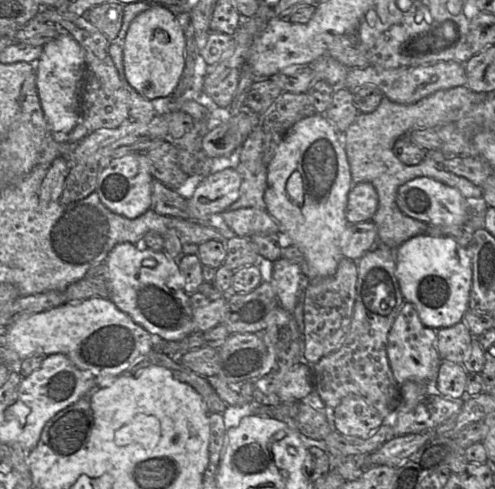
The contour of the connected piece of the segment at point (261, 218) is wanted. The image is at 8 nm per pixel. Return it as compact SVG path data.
M227 209L221 213L220 219L241 237L250 237L257 233L279 233L277 222L266 209Z

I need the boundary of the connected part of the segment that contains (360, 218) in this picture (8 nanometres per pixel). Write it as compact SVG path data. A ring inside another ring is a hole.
M369 182L356 183L352 186L346 206L346 219L349 223L370 221L378 208L378 194Z

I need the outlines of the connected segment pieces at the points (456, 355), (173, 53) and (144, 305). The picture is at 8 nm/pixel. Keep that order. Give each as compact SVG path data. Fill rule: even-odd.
M464 321L437 330L437 350L443 361L462 364L473 335Z
M151 5L131 22L123 44L124 75L143 97L167 97L176 89L185 69L186 39L178 17L167 7Z
M125 242L112 249L104 264L109 299L151 335L176 341L195 331L185 277L177 262L164 250L154 251L142 244Z

